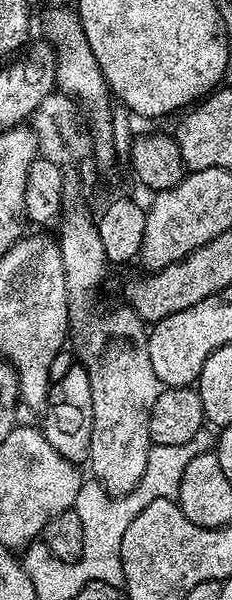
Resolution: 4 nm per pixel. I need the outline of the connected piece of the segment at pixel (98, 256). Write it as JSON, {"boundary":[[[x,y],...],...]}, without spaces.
{"boundary":[[[69,207],[61,216],[62,236],[57,236],[56,242],[64,265],[72,351],[88,373],[88,385],[92,385],[92,441],[88,468],[89,474],[105,487],[105,494],[117,497],[137,486],[144,475],[152,446],[148,433],[150,410],[164,388],[148,358],[147,324],[128,305],[121,305],[115,311],[98,308],[97,287],[105,281],[108,270],[98,224],[86,216],[84,208]]]}

